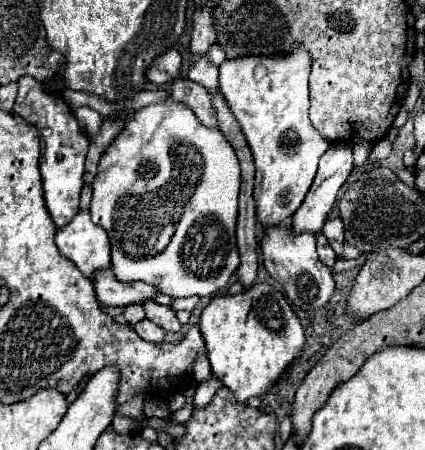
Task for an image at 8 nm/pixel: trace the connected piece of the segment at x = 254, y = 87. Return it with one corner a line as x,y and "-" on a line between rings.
298,48
280,58
242,56
220,66
220,92
236,116
256,164
256,218
268,228
288,220
302,204
328,144
308,120
310,56

